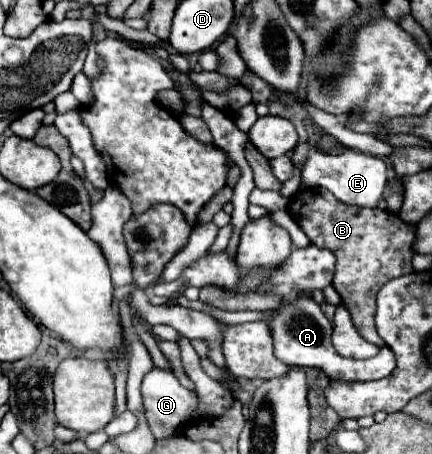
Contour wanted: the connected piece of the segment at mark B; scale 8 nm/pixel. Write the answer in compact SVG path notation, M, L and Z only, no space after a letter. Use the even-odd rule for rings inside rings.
M322 187L299 190L290 198L289 208L288 212L314 246L334 252L336 269L333 286L336 292L348 306L358 332L368 342L382 346L384 342L374 326L376 294L388 280L410 274L414 270L412 242L416 238L416 228L404 224L396 214L388 210L346 206Z

